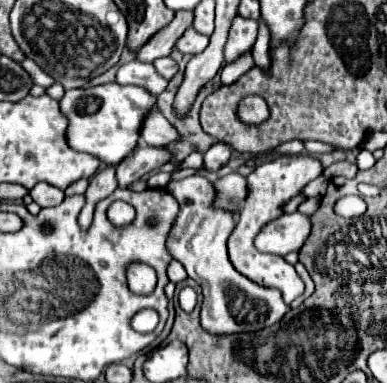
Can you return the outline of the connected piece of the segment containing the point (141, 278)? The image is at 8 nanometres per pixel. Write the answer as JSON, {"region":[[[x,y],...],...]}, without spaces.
{"region":[[[132,264],[128,268],[128,286],[136,294],[150,294],[156,286],[156,272],[144,264]]]}

